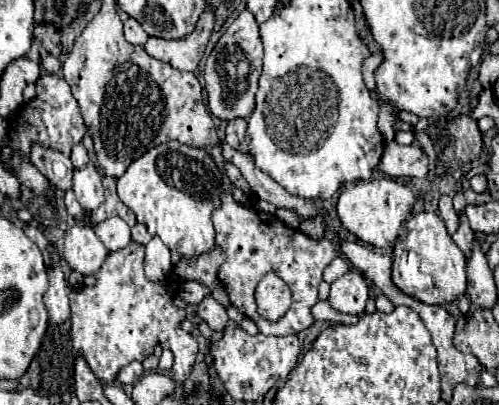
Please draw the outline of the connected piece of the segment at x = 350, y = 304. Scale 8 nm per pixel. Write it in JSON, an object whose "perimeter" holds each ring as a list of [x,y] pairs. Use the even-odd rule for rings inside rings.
{"perimeter":[[[349,270],[345,276],[331,284],[327,302],[333,310],[341,314],[363,314],[365,302],[369,298],[369,288],[359,270]]]}

